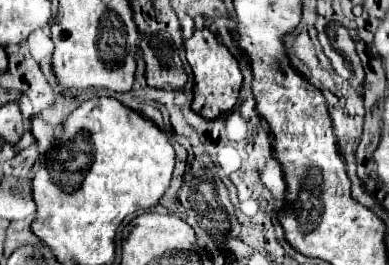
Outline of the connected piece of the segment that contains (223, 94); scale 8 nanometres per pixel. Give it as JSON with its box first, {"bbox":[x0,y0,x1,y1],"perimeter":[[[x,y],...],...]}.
{"bbox":[184,28,242,120],"perimeter":[[[208,28],[196,30],[192,38],[184,42],[186,46],[186,58],[194,74],[194,100],[192,100],[192,110],[200,114],[206,120],[214,120],[234,108],[240,96],[240,86],[242,86],[242,72],[238,68],[236,58],[228,52],[226,46],[220,44],[218,36],[212,34]]]}

